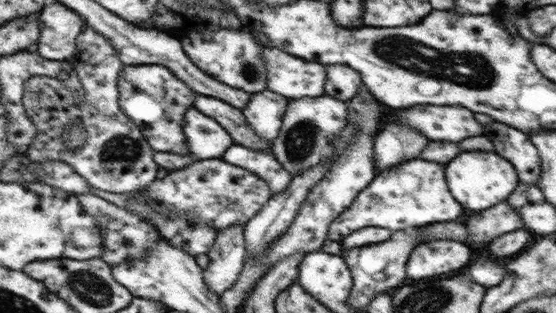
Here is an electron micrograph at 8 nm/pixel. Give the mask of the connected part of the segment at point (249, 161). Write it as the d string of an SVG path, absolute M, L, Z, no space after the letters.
M234 144L222 155L224 161L242 167L264 179L270 187L270 193L276 195L290 185L293 176L280 165L270 152L256 151Z

